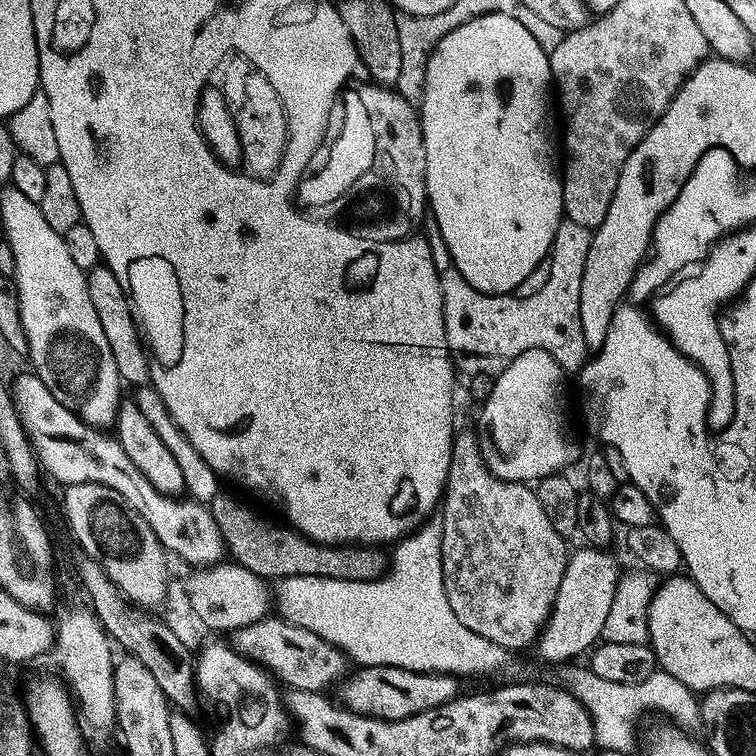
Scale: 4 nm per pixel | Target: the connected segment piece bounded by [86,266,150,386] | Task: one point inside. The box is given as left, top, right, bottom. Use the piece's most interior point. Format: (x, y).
(108, 293)

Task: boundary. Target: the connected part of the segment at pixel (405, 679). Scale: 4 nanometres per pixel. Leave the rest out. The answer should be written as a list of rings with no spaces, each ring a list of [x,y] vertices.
[[[360,666],[345,675],[339,685],[339,703],[363,716],[379,720],[401,720],[457,699],[461,681],[442,672],[415,672],[398,666]]]

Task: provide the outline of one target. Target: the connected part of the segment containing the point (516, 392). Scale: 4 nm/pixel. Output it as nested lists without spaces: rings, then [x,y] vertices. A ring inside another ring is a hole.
[[[535,348],[518,354],[500,369],[492,382],[492,393],[482,401],[484,413],[480,420],[488,431],[480,441],[480,453],[484,455],[484,464],[500,480],[513,482],[538,482],[547,476],[565,471],[572,460],[572,444],[564,433],[564,404],[560,401],[560,363],[546,350]]]

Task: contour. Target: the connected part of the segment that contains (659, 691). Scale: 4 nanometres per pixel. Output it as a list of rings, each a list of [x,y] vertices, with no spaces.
[[[576,662],[559,665],[558,683],[561,688],[574,694],[574,698],[578,698],[578,702],[582,702],[582,706],[586,706],[592,715],[596,744],[601,749],[631,753],[631,748],[636,744],[636,723],[643,718],[644,712],[665,712],[669,721],[684,730],[699,721],[700,706],[692,689],[666,671],[654,671],[645,681],[636,685],[623,685],[622,682],[610,682],[609,679],[598,677],[588,666],[579,668],[578,665]]]

